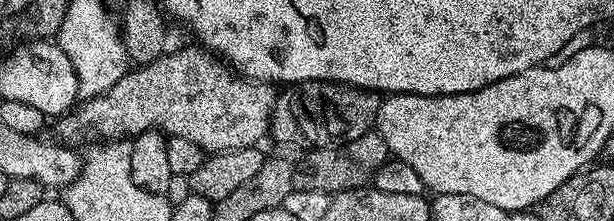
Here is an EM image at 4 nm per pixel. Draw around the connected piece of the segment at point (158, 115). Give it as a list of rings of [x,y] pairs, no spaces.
[[[191,43],[183,49],[167,51],[152,63],[128,71],[112,87],[97,97],[83,100],[77,106],[78,114],[67,112],[57,118],[58,133],[63,142],[74,143],[77,137],[91,133],[94,139],[130,139],[150,129],[165,131],[170,137],[189,139],[207,154],[223,153],[249,145],[257,146],[258,140],[270,131],[270,116],[274,106],[276,89],[264,81],[251,81],[249,77],[236,75],[234,70],[215,54]]]

